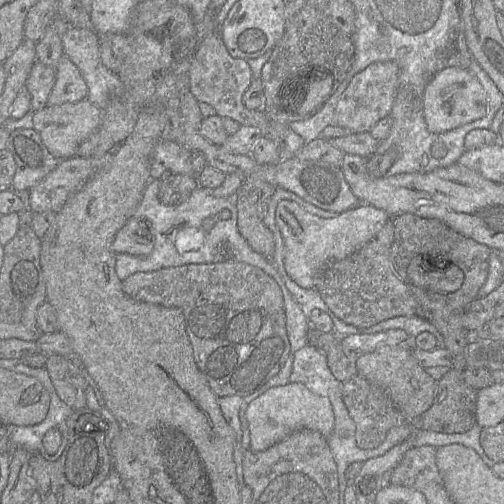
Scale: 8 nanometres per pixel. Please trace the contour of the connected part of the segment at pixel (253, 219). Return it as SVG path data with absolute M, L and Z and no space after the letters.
M245 177L233 198L238 212L237 226L249 246L273 261L275 241L263 219L276 186L257 177Z

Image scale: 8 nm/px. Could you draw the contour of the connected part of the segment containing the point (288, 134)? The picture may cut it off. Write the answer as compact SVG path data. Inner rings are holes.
M219 32L201 38L189 70L190 89L199 102L211 105L220 117L231 118L239 124L257 127L280 146L283 158L294 157L306 144L302 136L291 130L289 125L272 123L261 110L250 110L243 103L243 95L253 80L251 68L246 59L234 58L224 45Z

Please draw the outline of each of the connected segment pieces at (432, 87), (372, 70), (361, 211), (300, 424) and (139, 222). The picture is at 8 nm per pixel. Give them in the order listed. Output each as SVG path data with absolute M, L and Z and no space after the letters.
M447 66L428 81L423 96L423 114L430 132L442 133L482 118L486 114L486 94L468 69Z
M393 61L374 62L364 70L355 74L349 85L342 93L336 105L333 124L347 129L349 132L369 132L382 118L391 113L393 103L398 90L399 66Z
M285 199L278 203L275 218L284 239L284 266L287 273L300 287L312 289L320 273L331 262L344 259L362 248L381 230L390 215L373 205L359 203L333 218L322 218Z
M290 382L282 386L268 388L248 404L245 416L250 431L249 449L255 452L270 448L276 443L284 440L292 432L299 429L306 428L318 431L324 437L329 438L334 428L334 412L329 400L314 394L303 383L299 382Z
M133 215L117 232L112 243L116 254L149 255L154 247L154 228L150 220Z

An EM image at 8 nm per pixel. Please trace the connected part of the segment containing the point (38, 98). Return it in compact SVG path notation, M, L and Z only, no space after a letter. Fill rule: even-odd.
M37 61L34 63L25 83L25 87L31 95L32 111L42 109L48 105L48 98L55 80L55 67Z

